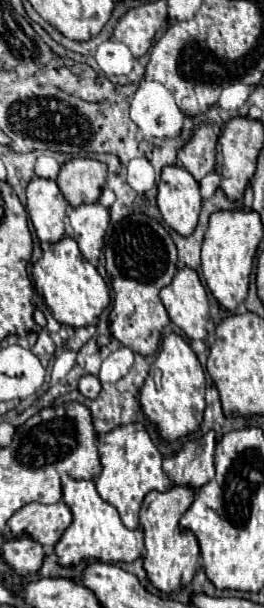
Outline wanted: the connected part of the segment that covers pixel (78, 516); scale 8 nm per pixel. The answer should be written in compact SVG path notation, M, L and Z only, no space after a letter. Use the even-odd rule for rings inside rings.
M69 476L61 478L63 502L73 514L71 526L63 532L61 540L55 544L57 562L65 568L79 562L133 562L143 552L143 530L127 530L117 514L117 508L105 502L93 484L93 480L73 480Z

